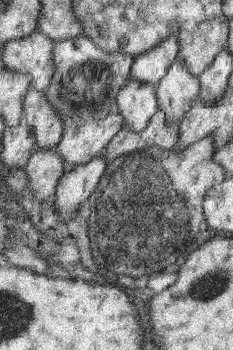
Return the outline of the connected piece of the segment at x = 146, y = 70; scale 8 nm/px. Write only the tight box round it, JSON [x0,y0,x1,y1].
[131,36,177,86]

